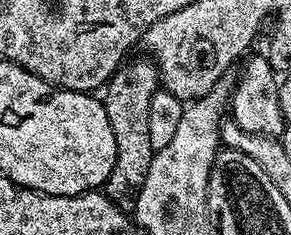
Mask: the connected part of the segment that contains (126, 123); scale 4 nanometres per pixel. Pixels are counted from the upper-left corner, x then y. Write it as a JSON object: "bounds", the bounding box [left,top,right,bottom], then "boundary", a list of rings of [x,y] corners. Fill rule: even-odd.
{"bounds":[102,60,161,211],"boundary":[[[125,60],[113,73],[102,93],[104,110],[110,119],[110,127],[116,140],[114,171],[110,171],[108,180],[102,186],[102,192],[118,208],[125,211],[135,210],[136,197],[140,194],[142,183],[146,183],[146,175],[150,171],[154,152],[150,147],[150,101],[154,99],[157,89],[161,88],[160,72],[156,70],[155,61],[132,60]]]}

